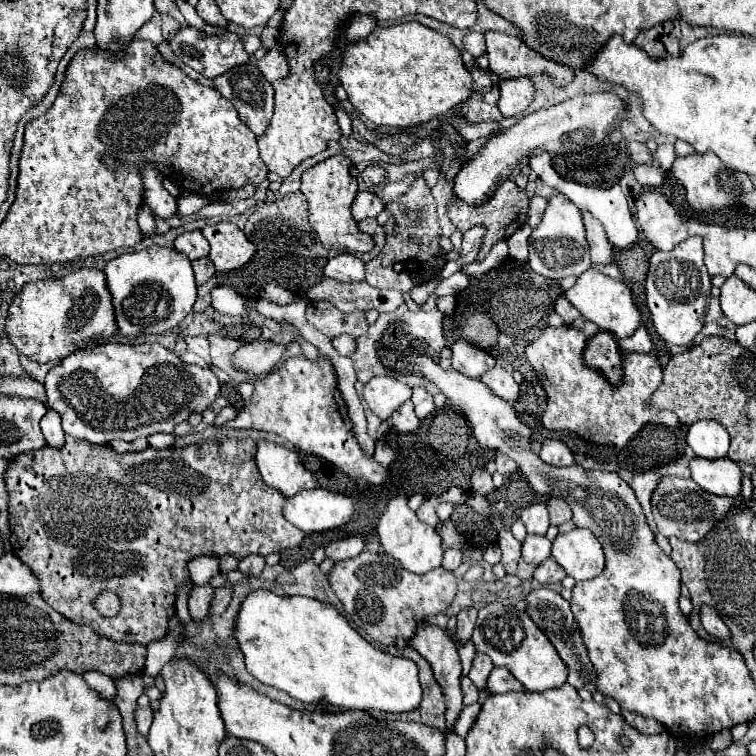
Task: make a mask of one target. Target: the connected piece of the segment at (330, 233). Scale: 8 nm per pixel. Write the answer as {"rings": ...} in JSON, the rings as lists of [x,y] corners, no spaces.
{"rings":[[[343,154],[331,156],[301,174],[301,192],[309,202],[309,222],[313,230],[319,234],[319,240],[325,248],[333,250],[349,250],[349,252],[371,252],[373,238],[369,234],[359,232],[357,223],[351,214],[351,202],[358,193],[358,183],[349,174],[351,160]]]}

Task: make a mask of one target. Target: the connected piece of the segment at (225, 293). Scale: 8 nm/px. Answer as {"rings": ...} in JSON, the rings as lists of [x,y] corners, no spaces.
{"rings":[[[215,286],[211,290],[211,306],[219,314],[242,316],[245,320],[249,316],[249,308],[245,304],[245,298],[241,294],[237,294],[235,290],[231,290],[229,286]]]}

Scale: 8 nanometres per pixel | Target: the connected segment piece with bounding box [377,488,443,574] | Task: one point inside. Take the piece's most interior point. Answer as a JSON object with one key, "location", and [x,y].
{"location":[416,545]}

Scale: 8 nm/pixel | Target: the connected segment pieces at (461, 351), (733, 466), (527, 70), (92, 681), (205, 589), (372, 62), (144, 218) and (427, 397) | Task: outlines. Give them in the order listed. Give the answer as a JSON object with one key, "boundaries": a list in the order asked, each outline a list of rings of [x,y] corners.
{"boundaries":[[[[457,340],[451,346],[451,366],[471,378],[481,378],[489,368],[495,366],[495,358],[467,340]]],[[[729,458],[691,460],[691,478],[707,492],[717,496],[739,496],[743,472],[737,462]]],[[[485,32],[485,44],[487,44],[487,58],[489,58],[489,70],[495,72],[501,78],[521,78],[521,76],[531,76],[531,74],[545,74],[549,76],[557,86],[567,86],[569,82],[575,80],[575,72],[559,66],[555,62],[545,60],[541,54],[533,52],[527,44],[517,40],[515,36],[505,36],[503,32]]],[[[85,672],[83,678],[85,678],[85,682],[87,682],[87,684],[89,684],[89,686],[91,686],[103,700],[115,702],[113,696],[115,696],[117,688],[115,688],[115,684],[113,684],[113,678],[109,678],[109,676],[101,676],[99,672]]],[[[195,586],[195,588],[191,588],[189,598],[187,598],[187,606],[189,606],[189,614],[191,614],[193,622],[199,622],[199,620],[207,618],[211,596],[213,596],[211,586]]],[[[403,22],[393,24],[389,28],[377,28],[365,40],[351,44],[343,56],[339,80],[349,94],[353,108],[365,120],[369,120],[373,126],[397,126],[397,128],[419,126],[449,112],[451,108],[455,108],[457,104],[465,102],[471,96],[473,84],[473,78],[465,68],[461,52],[455,48],[455,44],[441,32],[435,32],[419,22]]],[[[141,204],[141,212],[137,214],[137,218],[139,218],[141,232],[143,232],[145,236],[149,236],[149,234],[155,232],[155,220],[153,220],[153,214],[149,212],[149,206],[147,206],[147,204]]],[[[415,386],[413,388],[413,396],[411,396],[411,402],[415,404],[415,414],[419,420],[427,418],[435,406],[433,406],[433,396],[423,388],[423,386]]]]}

